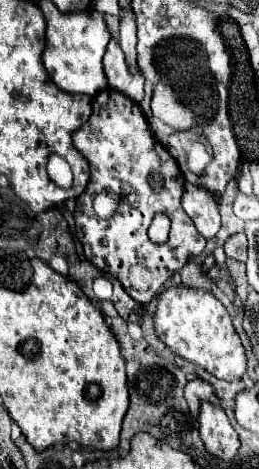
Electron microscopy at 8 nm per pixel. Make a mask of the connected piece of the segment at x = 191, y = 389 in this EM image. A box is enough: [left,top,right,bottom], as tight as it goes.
[184,378,214,418]

